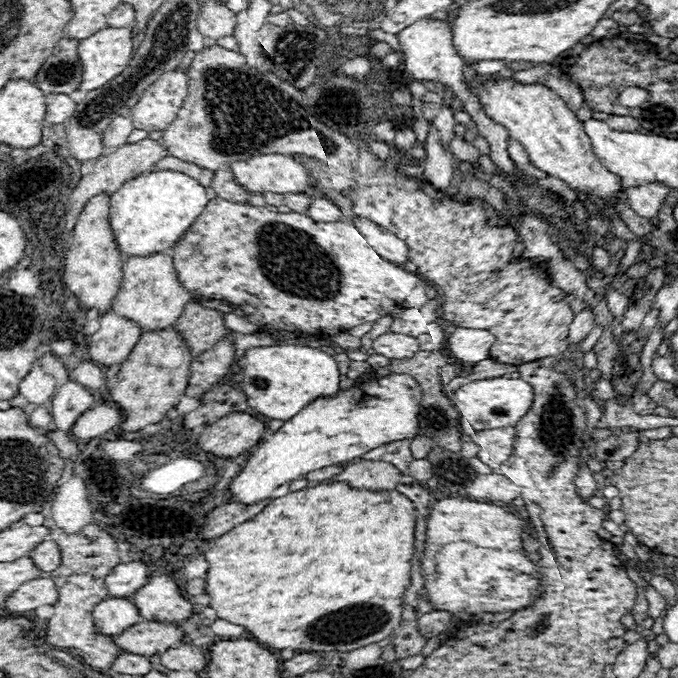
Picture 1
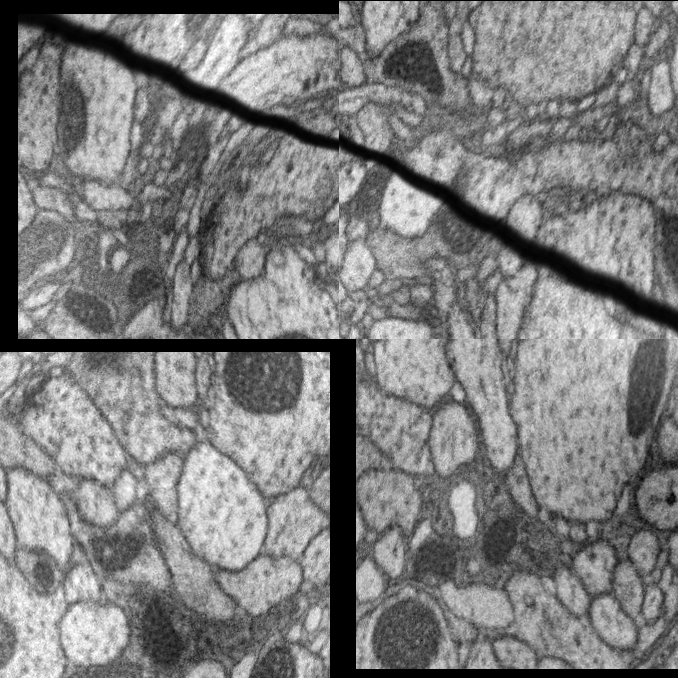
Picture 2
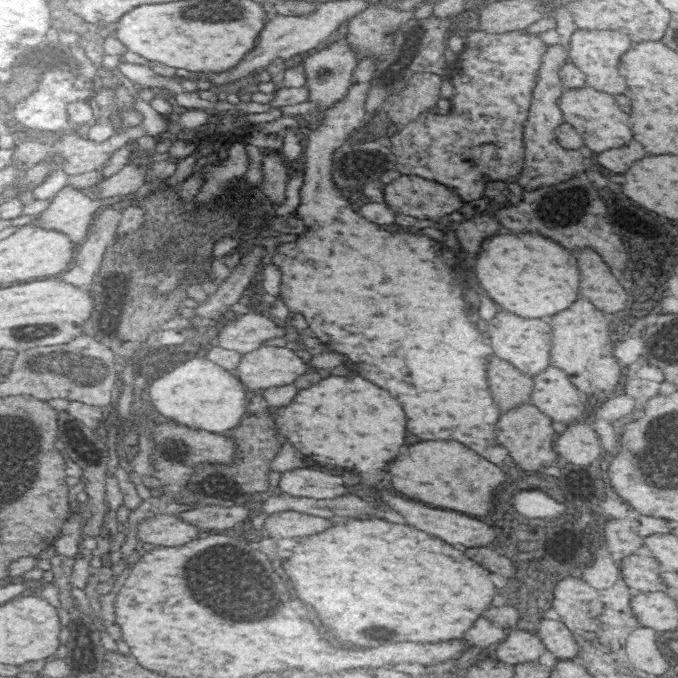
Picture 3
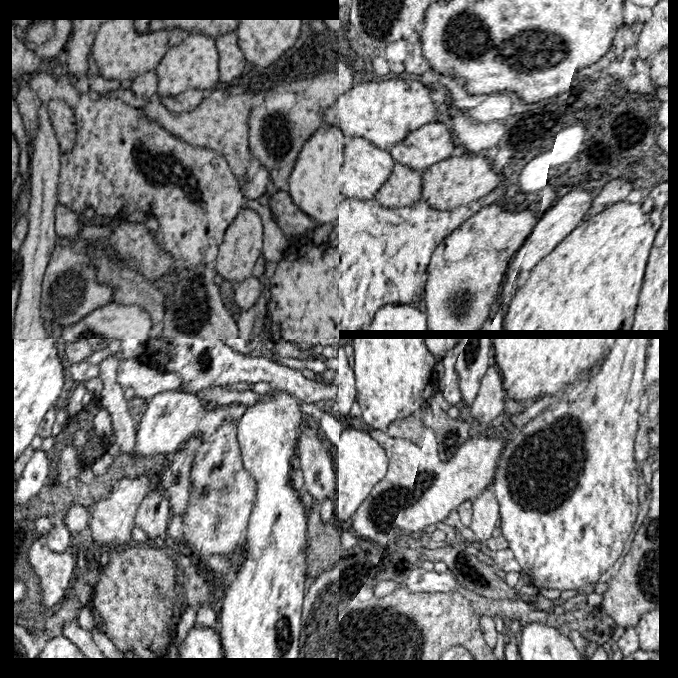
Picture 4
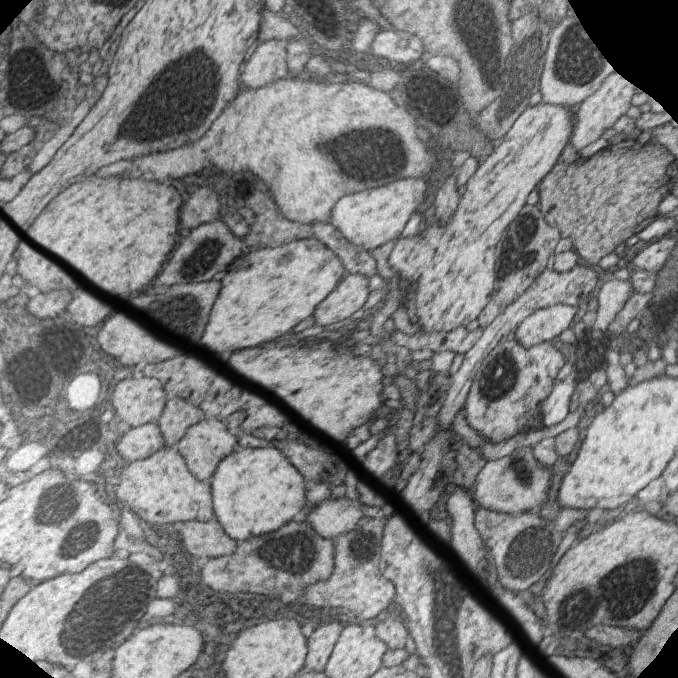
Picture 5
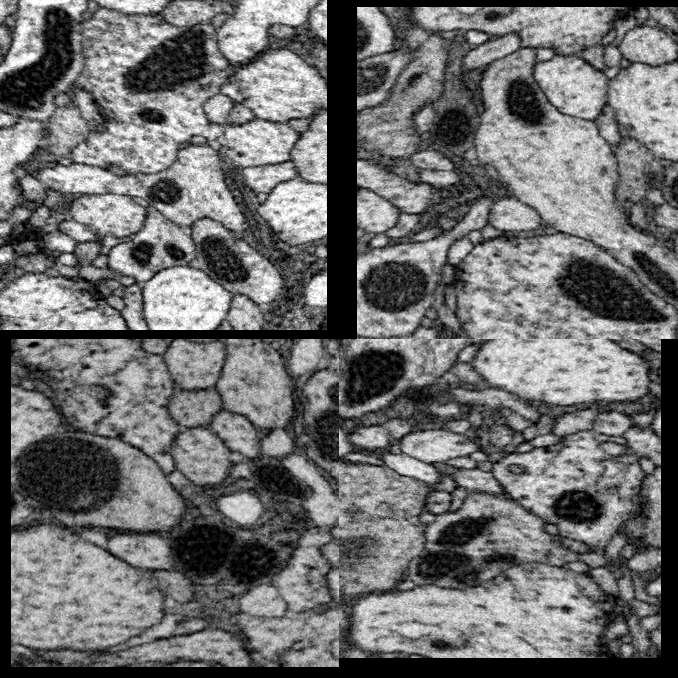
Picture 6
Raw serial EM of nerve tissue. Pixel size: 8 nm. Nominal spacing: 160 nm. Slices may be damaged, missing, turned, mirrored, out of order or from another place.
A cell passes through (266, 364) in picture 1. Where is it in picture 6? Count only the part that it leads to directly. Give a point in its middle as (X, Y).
(675, 110)

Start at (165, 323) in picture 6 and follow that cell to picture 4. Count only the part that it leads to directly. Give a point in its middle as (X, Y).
(328, 174)

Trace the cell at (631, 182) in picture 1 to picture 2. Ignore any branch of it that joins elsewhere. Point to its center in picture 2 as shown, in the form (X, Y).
(222, 57)

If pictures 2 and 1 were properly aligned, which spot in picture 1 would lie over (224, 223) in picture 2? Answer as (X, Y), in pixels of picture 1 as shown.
(431, 230)

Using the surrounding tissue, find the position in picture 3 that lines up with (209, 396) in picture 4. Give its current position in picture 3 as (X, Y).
(226, 211)

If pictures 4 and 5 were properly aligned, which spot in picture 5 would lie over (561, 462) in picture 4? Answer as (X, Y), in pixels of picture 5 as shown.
(170, 103)

